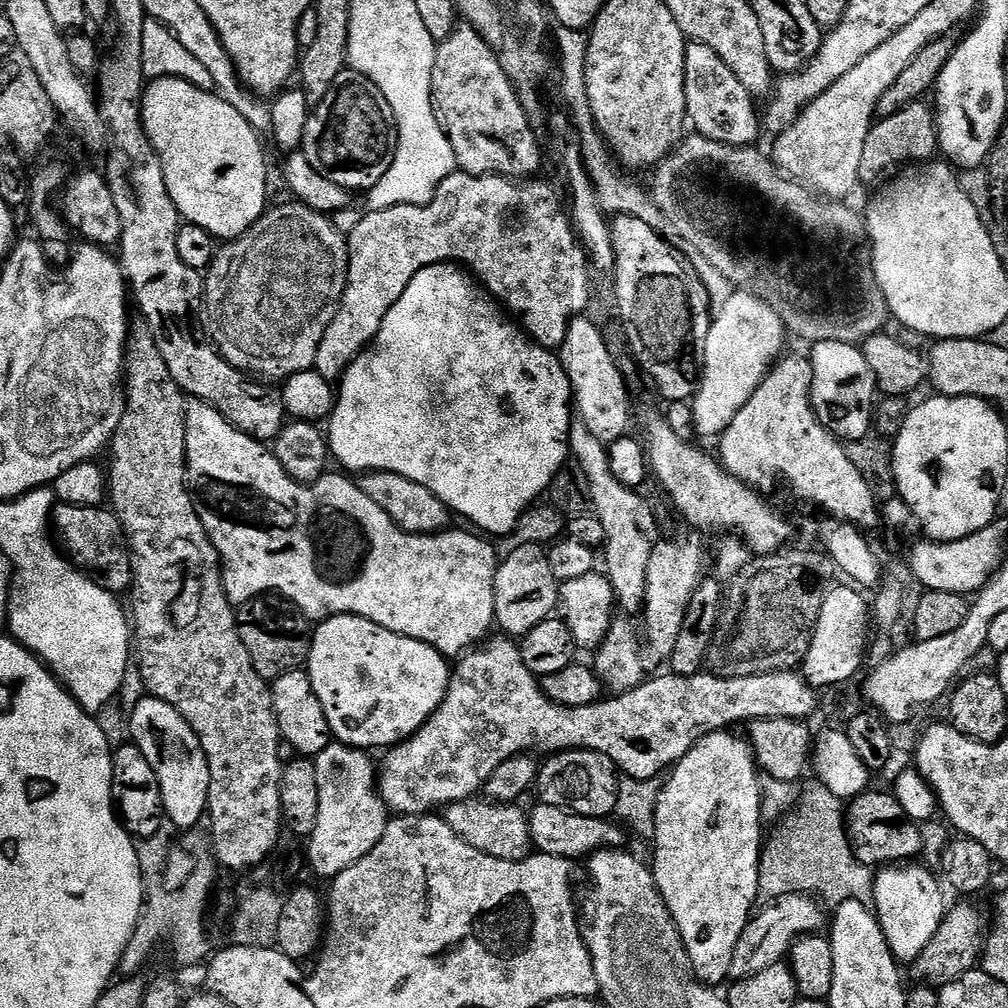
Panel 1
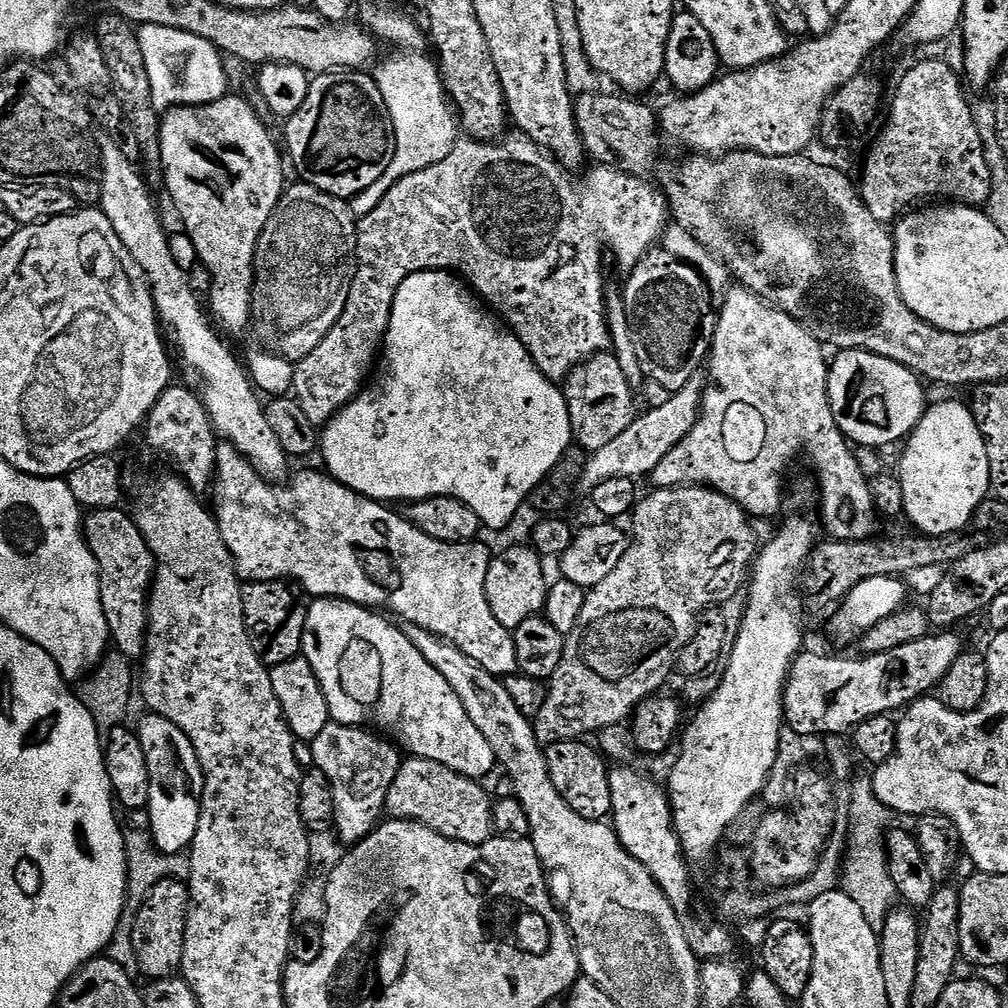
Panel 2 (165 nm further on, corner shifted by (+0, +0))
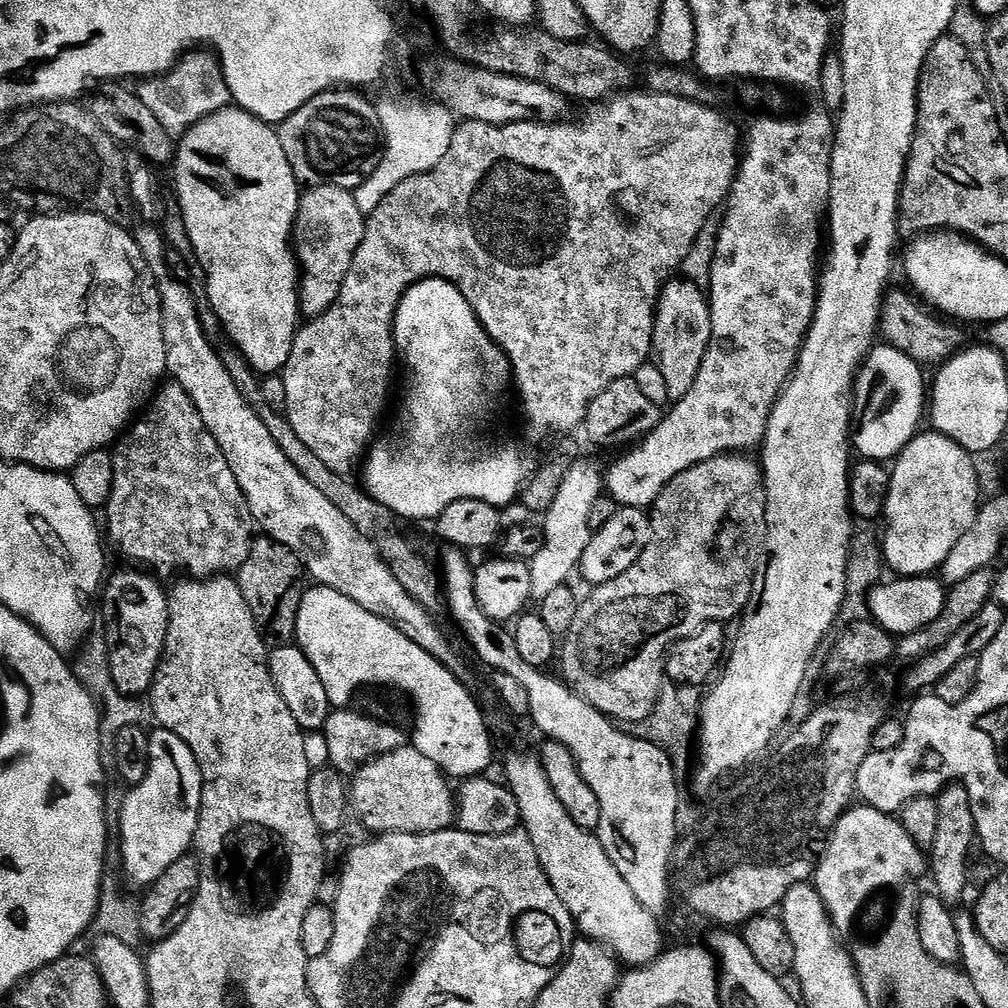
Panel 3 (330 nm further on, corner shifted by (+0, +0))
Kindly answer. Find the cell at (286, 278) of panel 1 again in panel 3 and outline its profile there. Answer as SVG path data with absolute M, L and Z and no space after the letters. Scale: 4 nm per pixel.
M333 184L309 187L300 197L293 228L294 251L298 261L300 290L299 315L320 316L338 298L342 282L352 268L352 259L364 237L366 213L358 210L355 195Z

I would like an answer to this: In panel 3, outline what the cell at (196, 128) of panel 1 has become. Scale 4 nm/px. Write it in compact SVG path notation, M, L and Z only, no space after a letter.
M229 106L218 109L214 114L202 118L193 124L183 136L179 137L178 147L174 152L174 169L176 168L176 200L180 203L178 214L185 219L186 231L193 243L199 264L204 268L204 279L208 286L210 308L216 312L223 331L234 347L248 360L252 371L261 377L283 373L286 362L290 358L292 340L298 331L300 290L298 287L298 261L294 251L293 228L296 225L296 215L302 195L301 185L292 172L290 162L286 158L286 150L282 150L279 131L273 125L264 123L256 116L251 116L239 106Z

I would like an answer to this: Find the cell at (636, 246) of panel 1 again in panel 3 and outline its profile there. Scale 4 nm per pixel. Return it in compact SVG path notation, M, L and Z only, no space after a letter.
M687 278L669 280L656 299L656 321L652 327L650 351L651 363L656 364L662 372L662 378L666 380L669 401L675 402L690 394L690 386L694 386L694 378L710 346L711 333L712 310L709 297Z

